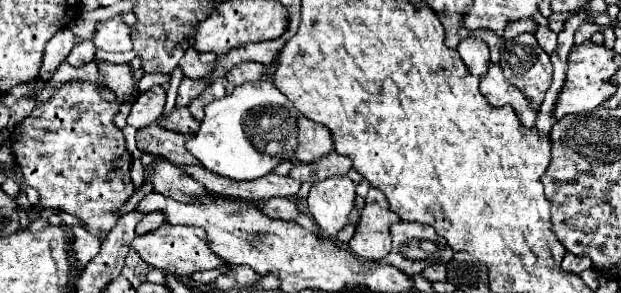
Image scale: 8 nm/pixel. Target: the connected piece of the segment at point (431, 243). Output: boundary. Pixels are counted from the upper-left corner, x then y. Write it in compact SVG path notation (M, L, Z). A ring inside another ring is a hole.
M400 221L392 225L392 251L382 259L382 263L396 265L406 273L414 275L424 271L428 265L448 263L454 257L448 241L436 233L434 227Z

